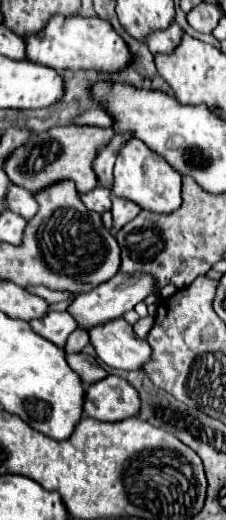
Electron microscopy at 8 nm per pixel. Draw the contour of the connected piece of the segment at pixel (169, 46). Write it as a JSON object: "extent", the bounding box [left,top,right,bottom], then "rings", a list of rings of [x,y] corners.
{"extent":[146,22,184,54],"rings":[[[172,22],[168,30],[160,30],[158,34],[152,34],[150,42],[146,44],[152,54],[172,54],[180,46],[182,34],[184,34],[182,28],[176,22]]]}

